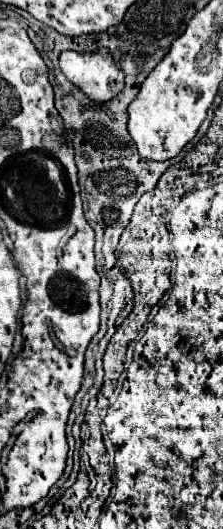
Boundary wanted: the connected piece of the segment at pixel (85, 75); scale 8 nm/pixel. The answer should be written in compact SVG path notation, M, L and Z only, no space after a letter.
M103 47L91 53L63 51L59 65L65 77L93 103L107 103L125 89L123 69Z

